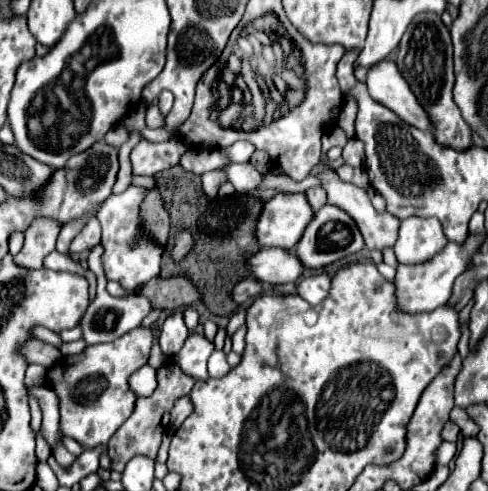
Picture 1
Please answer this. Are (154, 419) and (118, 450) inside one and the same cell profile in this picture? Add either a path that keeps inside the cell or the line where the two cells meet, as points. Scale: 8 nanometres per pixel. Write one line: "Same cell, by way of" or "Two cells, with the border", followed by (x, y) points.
Same cell, by way of (132, 448)

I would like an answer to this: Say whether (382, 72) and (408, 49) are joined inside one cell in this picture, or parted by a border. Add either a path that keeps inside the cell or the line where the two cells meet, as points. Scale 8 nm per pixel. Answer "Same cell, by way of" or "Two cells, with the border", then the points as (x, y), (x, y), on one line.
Two cells, with the border (393, 60), (397, 64), (404, 80), (407, 80), (412, 92), (417, 96), (420, 106), (423, 106), (424, 109)

